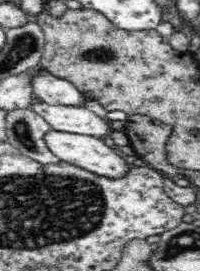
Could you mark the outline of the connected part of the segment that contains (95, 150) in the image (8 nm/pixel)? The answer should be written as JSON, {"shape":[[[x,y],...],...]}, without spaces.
{"shape":[[[49,129],[44,141],[61,161],[99,176],[120,179],[131,168],[131,165],[127,165],[100,137]]]}

